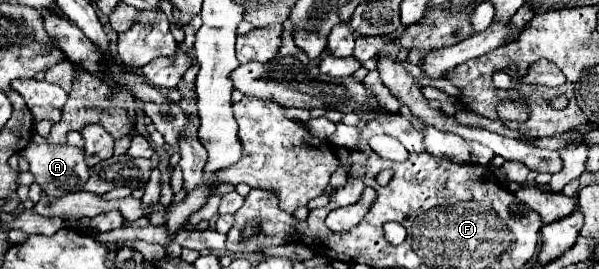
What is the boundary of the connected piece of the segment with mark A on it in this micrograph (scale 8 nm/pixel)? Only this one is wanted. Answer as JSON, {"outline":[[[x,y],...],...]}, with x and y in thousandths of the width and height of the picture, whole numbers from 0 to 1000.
{"outline":[[[50,528],[33,572],[43,580],[43,595],[50,602],[50,639],[57,647],[57,677],[80,729],[90,729],[90,736],[104,736],[110,721],[134,714],[140,677],[150,654],[147,617],[140,602],[137,550],[127,550],[117,535],[57,535],[57,528]]]}

